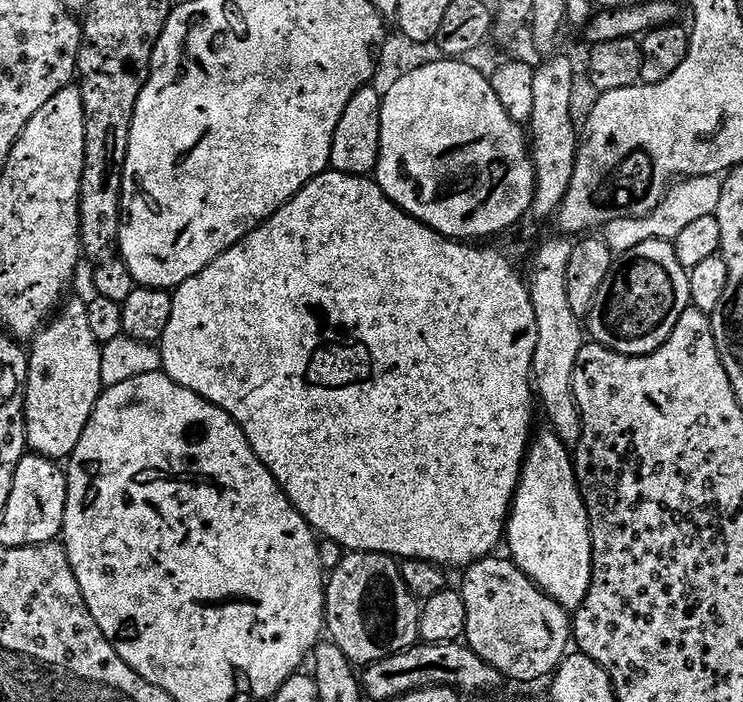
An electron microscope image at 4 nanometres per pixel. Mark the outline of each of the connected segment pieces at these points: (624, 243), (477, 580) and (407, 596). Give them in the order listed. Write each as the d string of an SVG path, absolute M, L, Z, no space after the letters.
M719 175L689 176L681 179L669 187L664 208L654 210L648 216L632 216L627 218L628 220L613 218L602 228L602 239L613 254L623 254L634 250L647 240L675 241L677 234L686 230L686 226L690 226L690 222L694 222L698 218L716 215L718 198L722 198L723 185L724 181Z
M493 554L477 560L463 573L464 585L458 588L465 602L465 630L463 639L469 648L479 654L485 665L493 664L501 677L509 681L532 682L539 676L551 677L560 667L560 661L569 651L570 644L570 612L563 608L557 600L551 600L540 591L522 569L516 567L511 559L499 560Z
M348 552L341 559L335 568L331 569L330 575L326 580L326 628L332 631L331 639L337 648L348 657L349 661L356 666L367 666L377 664L380 660L385 660L388 656L396 656L399 652L406 652L410 648L417 647L420 640L420 614L421 605L415 596L412 595L407 586L404 585L404 579L400 576L400 564L393 557L385 556L382 552Z

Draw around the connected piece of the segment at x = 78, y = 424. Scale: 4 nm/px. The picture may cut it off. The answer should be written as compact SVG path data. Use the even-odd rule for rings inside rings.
M82 299L70 300L64 309L61 307L51 317L52 325L48 329L45 327L35 333L31 341L33 344L30 345L24 408L28 432L27 447L33 453L47 457L53 462L64 462L71 457L90 422L92 411L96 409L96 401L99 400L102 391L102 346L90 331L88 304Z

